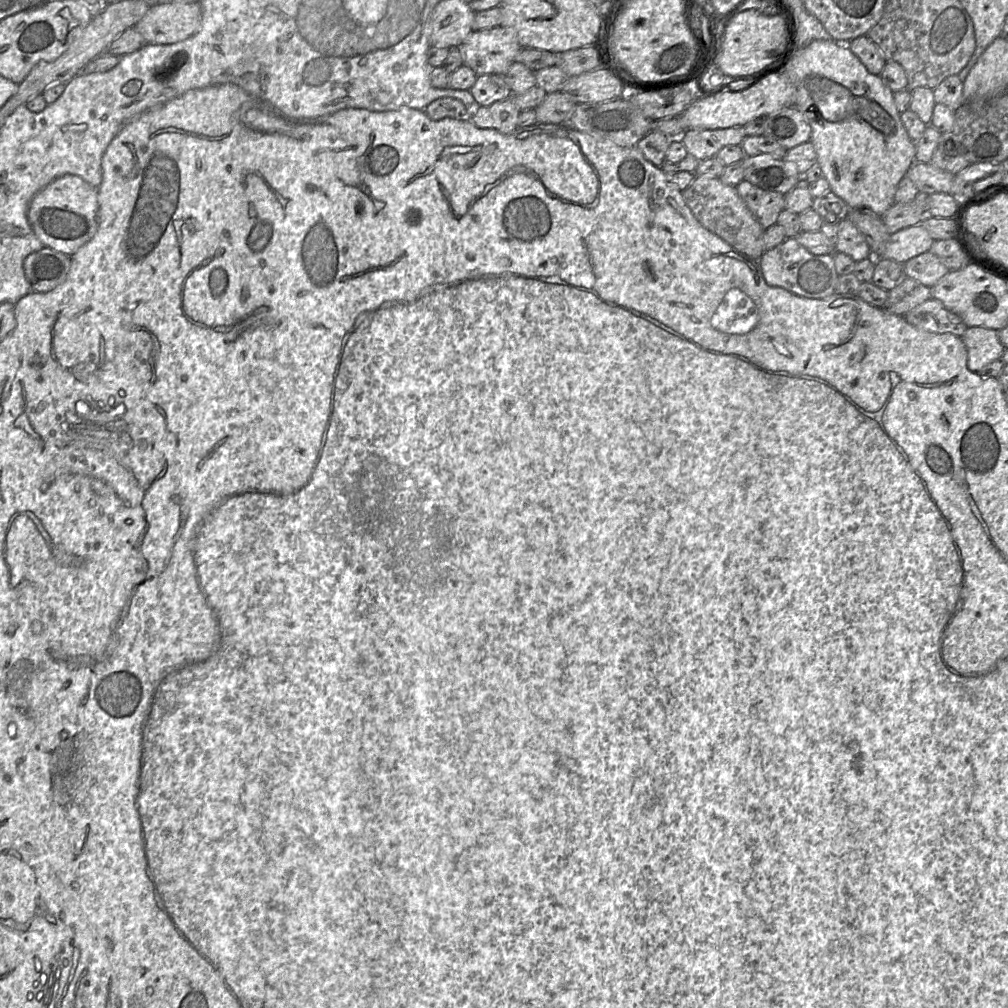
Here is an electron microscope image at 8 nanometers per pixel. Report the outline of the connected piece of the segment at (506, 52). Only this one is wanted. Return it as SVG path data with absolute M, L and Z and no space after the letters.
M502 26L473 30L458 48L463 59L463 65L471 68L477 76L495 74L501 77L511 64L516 62L516 56L522 49L516 31L513 28Z

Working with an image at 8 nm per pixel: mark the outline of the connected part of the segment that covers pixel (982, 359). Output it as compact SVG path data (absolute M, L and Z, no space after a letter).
M968 327L961 339L967 349L967 366L970 371L977 373L987 364L1001 360L1005 347L1001 344L995 330Z

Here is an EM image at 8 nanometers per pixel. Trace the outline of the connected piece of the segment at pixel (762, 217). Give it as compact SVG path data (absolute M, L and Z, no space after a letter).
M745 180L736 189L763 229L776 224L779 214L785 209L785 195L763 190Z

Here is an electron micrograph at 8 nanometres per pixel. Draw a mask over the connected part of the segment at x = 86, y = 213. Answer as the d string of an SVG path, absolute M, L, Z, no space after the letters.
M66 174L53 180L32 198L27 215L44 246L71 256L95 235L98 208L97 188L77 175Z

